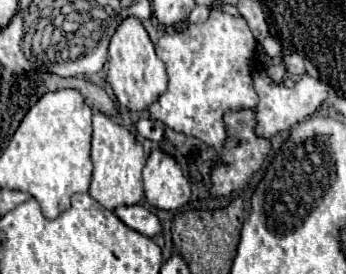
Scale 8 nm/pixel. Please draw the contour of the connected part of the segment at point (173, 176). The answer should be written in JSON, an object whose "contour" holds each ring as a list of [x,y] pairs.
{"contour":[[[152,151],[144,167],[144,193],[156,209],[178,209],[190,199],[190,185],[172,157]]]}

